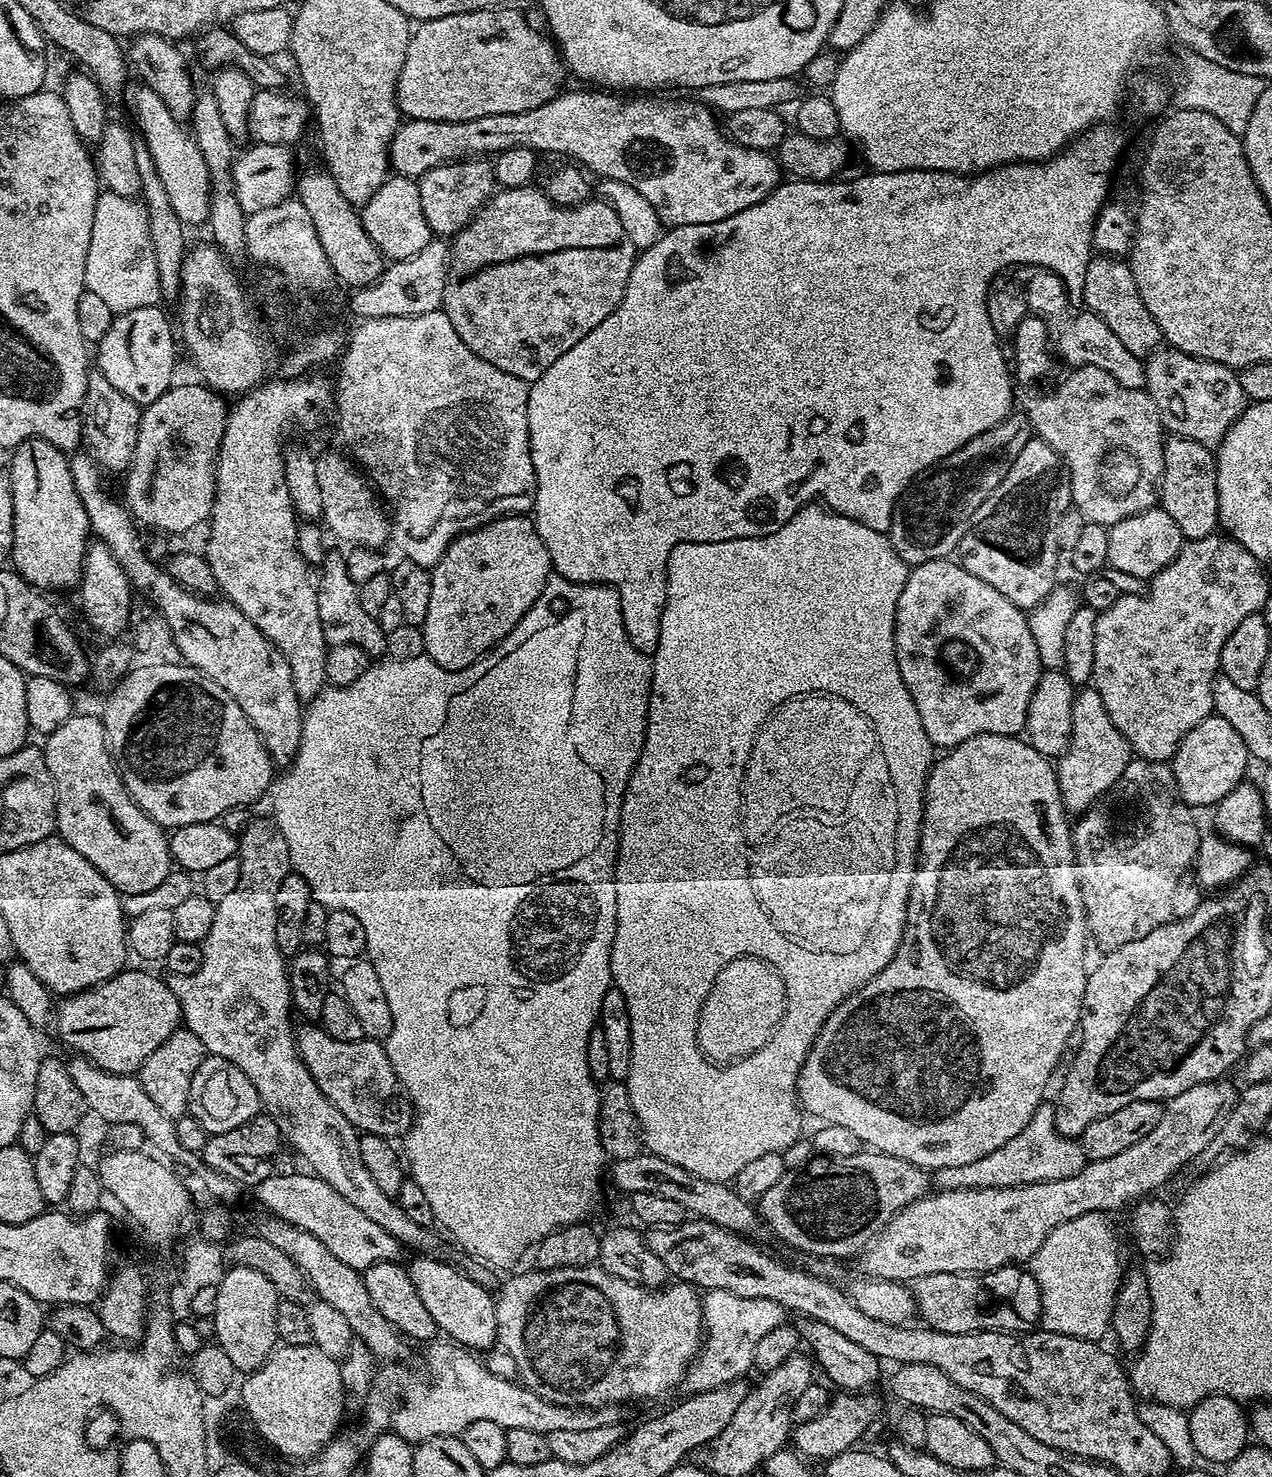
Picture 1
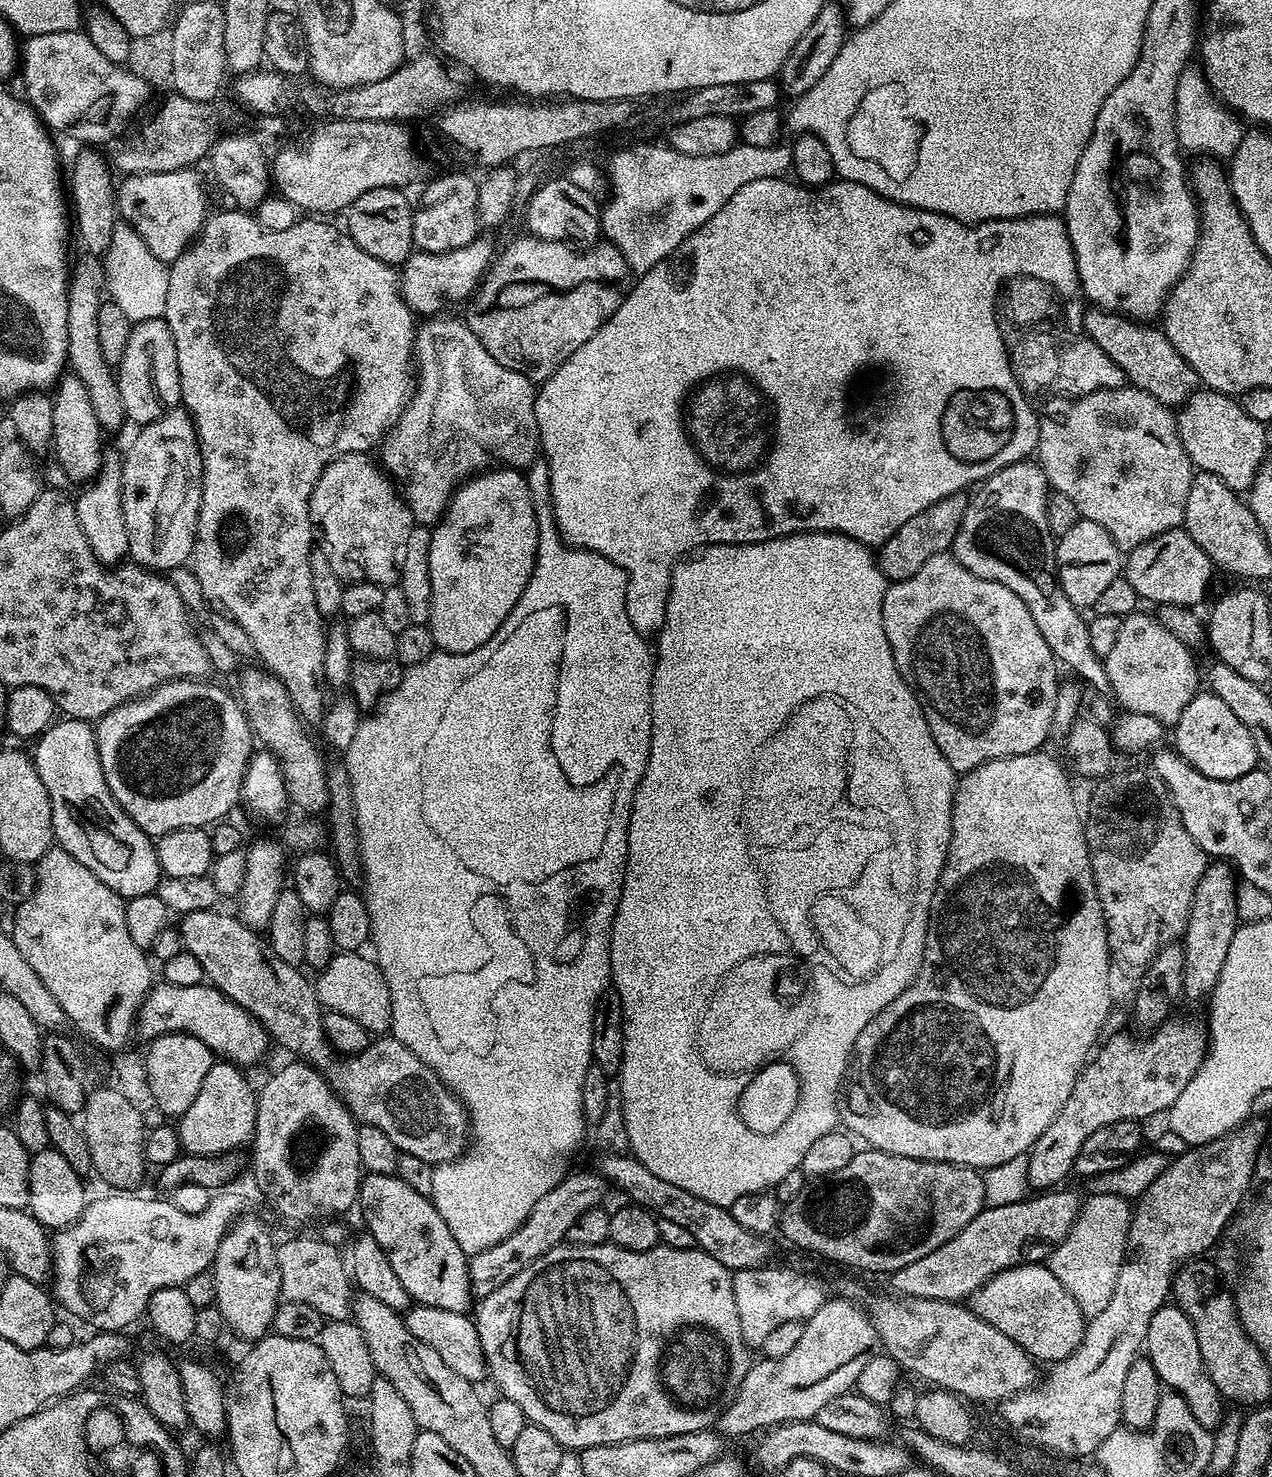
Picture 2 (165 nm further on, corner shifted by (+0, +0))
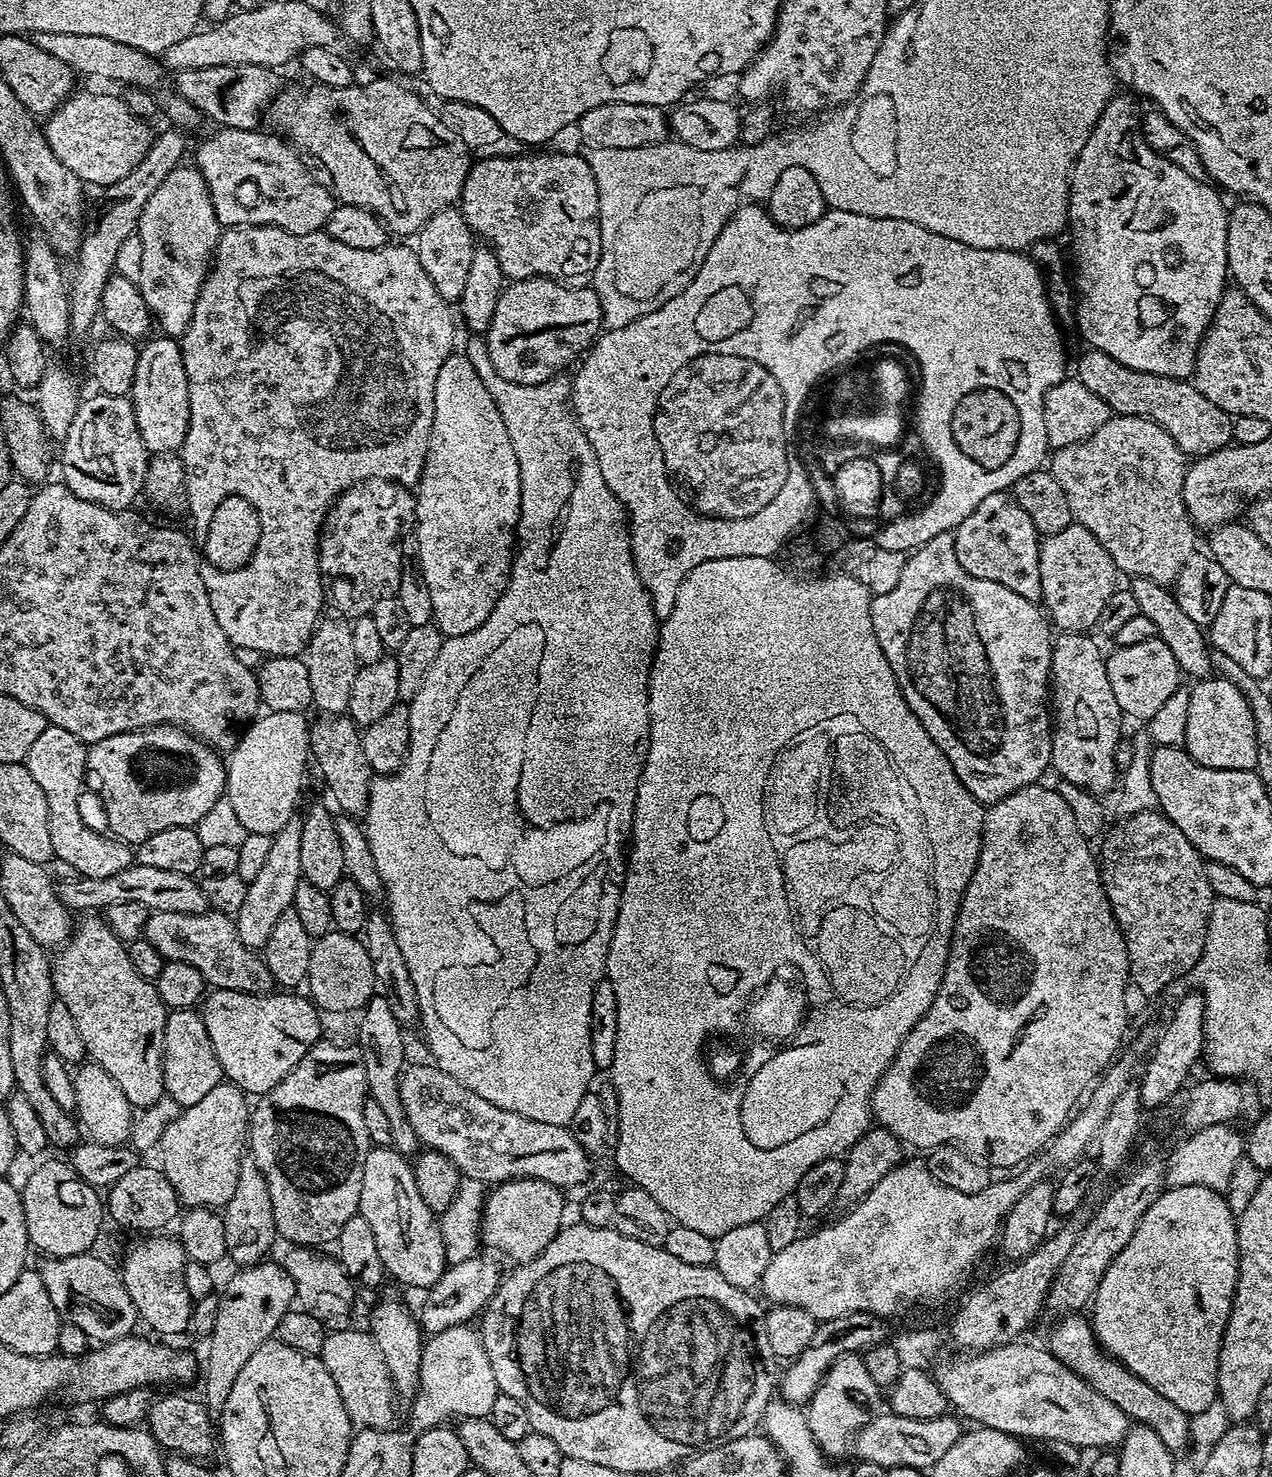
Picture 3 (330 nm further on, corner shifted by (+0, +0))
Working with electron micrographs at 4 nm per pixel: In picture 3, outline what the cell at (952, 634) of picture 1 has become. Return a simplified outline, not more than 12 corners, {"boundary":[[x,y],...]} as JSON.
{"boundary":[[943,532],[872,625],[973,801],[1049,771],[1054,632]]}

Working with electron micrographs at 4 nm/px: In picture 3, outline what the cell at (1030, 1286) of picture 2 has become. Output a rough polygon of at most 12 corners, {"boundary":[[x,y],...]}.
{"boundary":[[1083,1315],[1046,1347],[1173,1454],[1189,1447],[1188,1413],[1108,1355]]}

